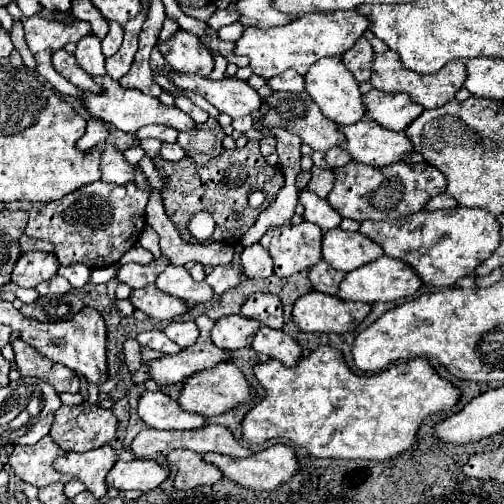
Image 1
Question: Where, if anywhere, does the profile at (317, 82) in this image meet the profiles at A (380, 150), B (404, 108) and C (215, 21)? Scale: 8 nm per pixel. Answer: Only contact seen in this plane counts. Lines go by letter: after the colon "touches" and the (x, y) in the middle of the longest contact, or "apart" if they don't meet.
A: touches (353, 122)
B: touches (363, 105)
C: apart

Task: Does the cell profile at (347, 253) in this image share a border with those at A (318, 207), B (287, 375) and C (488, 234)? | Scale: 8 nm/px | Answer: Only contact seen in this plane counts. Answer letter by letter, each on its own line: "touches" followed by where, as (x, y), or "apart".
A: touches (330, 229)
B: apart
C: touches (372, 240)

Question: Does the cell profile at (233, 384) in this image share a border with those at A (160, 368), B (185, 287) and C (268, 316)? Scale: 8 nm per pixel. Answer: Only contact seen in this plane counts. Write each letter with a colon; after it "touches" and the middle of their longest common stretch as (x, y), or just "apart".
A: touches (205, 369)
B: apart
C: apart

